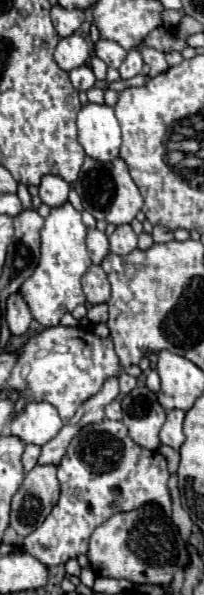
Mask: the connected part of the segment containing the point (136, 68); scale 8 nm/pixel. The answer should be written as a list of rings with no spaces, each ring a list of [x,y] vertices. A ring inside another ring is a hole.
[[[132,49],[132,51],[128,51],[128,59],[124,61],[124,65],[128,65],[128,67],[122,67],[120,69],[120,75],[122,75],[122,79],[132,79],[132,77],[136,77],[140,71],[142,71],[142,57],[140,57],[140,53],[136,51],[136,49]]]

